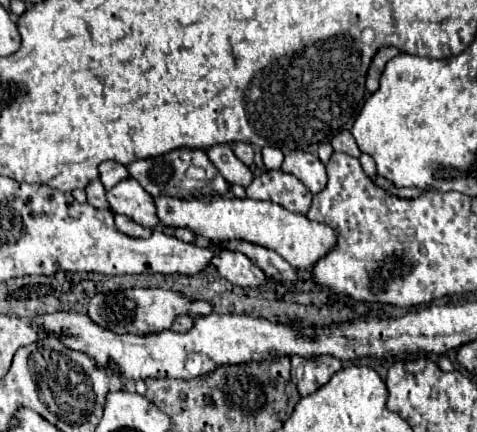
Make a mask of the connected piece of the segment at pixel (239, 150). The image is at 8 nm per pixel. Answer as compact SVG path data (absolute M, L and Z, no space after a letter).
M234 143L234 145L232 145L232 151L234 151L234 155L236 155L244 165L252 165L252 159L254 159L254 149L252 149L252 145L248 145L248 143Z

